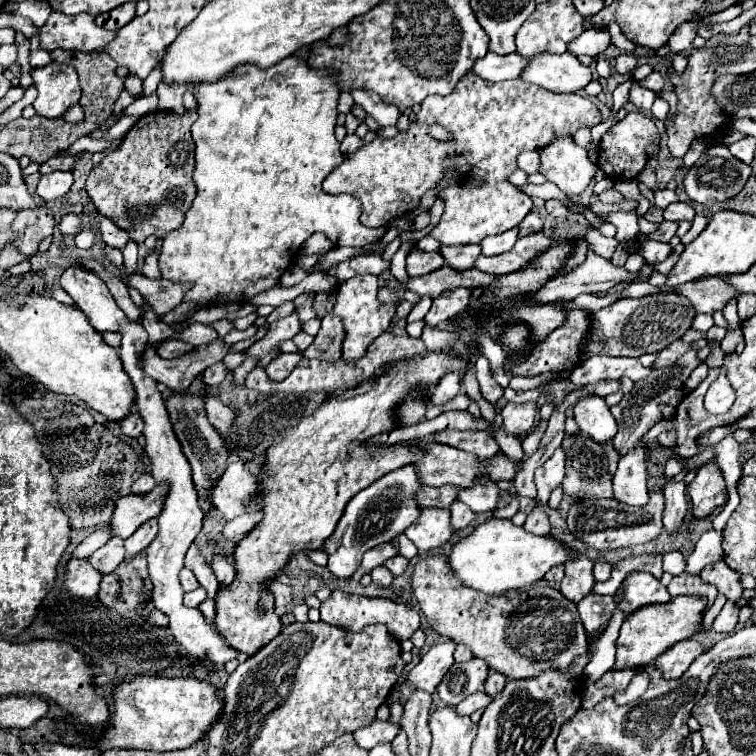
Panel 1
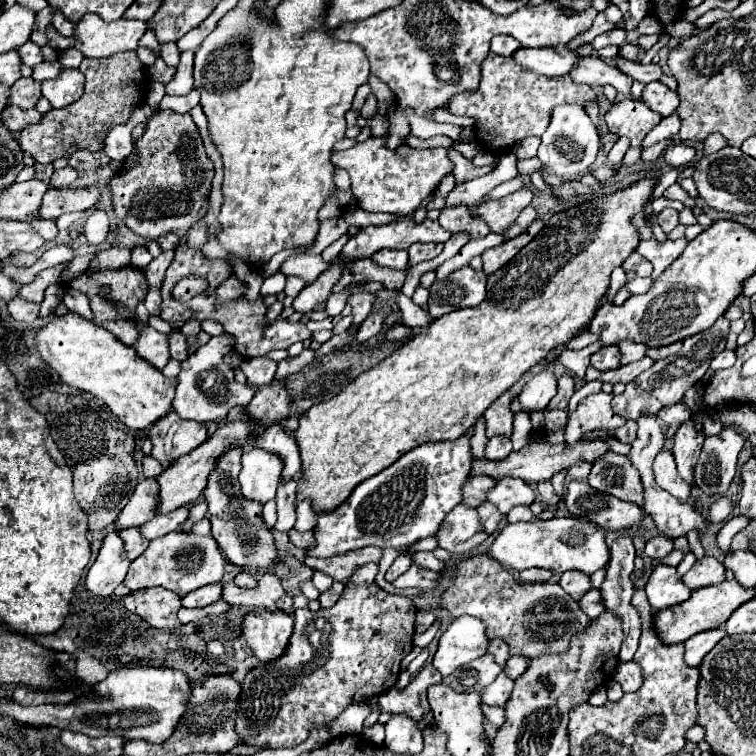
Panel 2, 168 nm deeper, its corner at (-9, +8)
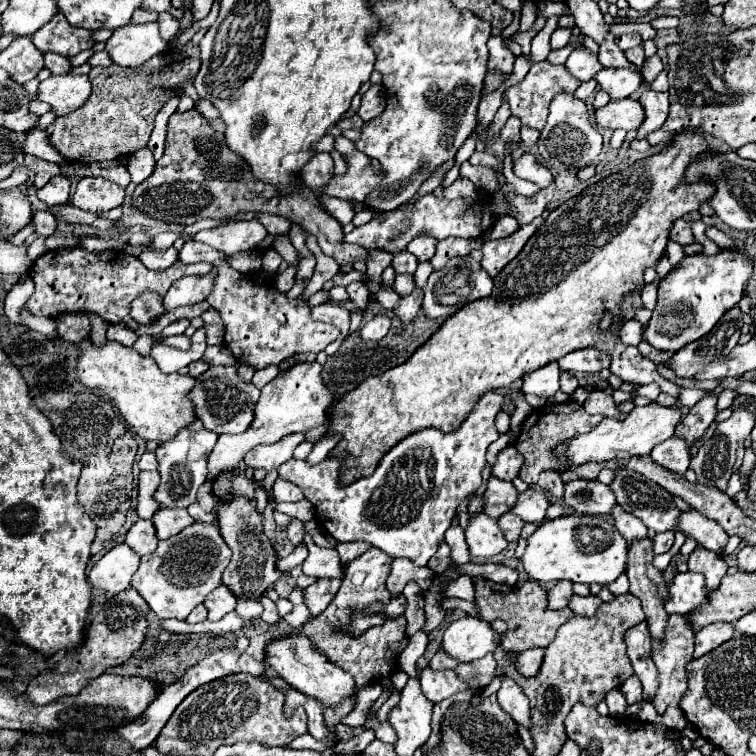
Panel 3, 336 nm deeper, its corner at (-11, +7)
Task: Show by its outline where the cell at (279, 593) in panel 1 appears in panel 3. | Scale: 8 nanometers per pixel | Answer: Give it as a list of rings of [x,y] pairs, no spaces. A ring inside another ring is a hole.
[[[220,586],[206,596],[204,606],[208,610],[208,620],[216,622],[216,620],[222,620],[228,612],[236,608],[236,598],[226,586]]]

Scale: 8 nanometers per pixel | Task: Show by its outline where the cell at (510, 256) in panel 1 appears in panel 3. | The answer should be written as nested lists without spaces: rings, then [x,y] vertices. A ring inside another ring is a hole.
[[[538,216],[536,220],[532,220],[526,226],[520,226],[514,234],[506,236],[506,238],[498,238],[498,240],[486,240],[482,244],[482,268],[494,278],[512,258],[516,258],[520,254],[520,250],[524,248],[524,244],[528,242],[528,238],[538,230],[538,226],[542,224],[542,218]]]

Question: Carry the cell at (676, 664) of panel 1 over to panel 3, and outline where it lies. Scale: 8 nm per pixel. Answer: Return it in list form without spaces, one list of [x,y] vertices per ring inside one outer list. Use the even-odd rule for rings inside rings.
[[[708,624],[700,630],[696,630],[696,650],[694,656],[700,658],[706,652],[718,648],[720,644],[728,642],[734,636],[734,626],[732,624]]]

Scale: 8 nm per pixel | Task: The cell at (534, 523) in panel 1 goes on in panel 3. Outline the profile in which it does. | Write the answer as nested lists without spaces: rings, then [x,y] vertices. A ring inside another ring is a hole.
[[[554,470],[542,472],[542,474],[540,474],[540,480],[538,480],[538,486],[540,486],[542,490],[546,490],[548,494],[556,496],[556,498],[562,498],[562,494],[564,494],[564,482],[562,482],[560,474],[554,472]]]

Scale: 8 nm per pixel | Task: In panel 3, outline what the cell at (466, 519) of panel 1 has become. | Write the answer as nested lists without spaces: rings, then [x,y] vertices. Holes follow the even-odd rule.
[[[508,512],[502,518],[498,518],[498,524],[500,524],[500,528],[502,528],[502,532],[504,532],[504,536],[506,536],[508,542],[518,542],[520,532],[522,532],[522,528],[524,528],[526,522],[520,520],[520,516]]]

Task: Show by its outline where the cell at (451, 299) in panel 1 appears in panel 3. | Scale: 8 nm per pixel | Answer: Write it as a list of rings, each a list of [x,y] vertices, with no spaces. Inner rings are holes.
[[[458,256],[446,262],[446,266],[442,270],[434,270],[430,274],[430,280],[424,288],[424,314],[428,318],[440,318],[440,316],[452,316],[454,312],[458,312],[460,308],[464,308],[466,304],[486,298],[492,294],[494,282],[492,278],[484,272],[484,268],[480,266],[480,262],[476,262],[472,256]]]

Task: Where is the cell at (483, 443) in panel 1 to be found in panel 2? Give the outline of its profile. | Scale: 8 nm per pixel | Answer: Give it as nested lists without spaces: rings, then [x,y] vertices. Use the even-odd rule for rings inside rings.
[[[494,435],[492,439],[488,439],[484,449],[486,459],[492,459],[492,461],[504,459],[506,455],[510,455],[510,451],[512,451],[512,441],[506,435]]]

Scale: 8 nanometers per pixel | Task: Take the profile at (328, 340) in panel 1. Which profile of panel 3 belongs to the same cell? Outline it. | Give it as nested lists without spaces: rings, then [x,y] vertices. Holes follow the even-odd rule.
[[[380,250],[368,252],[368,260],[366,260],[366,266],[368,266],[368,270],[366,270],[368,282],[366,282],[366,286],[370,288],[372,298],[374,298],[374,292],[380,290],[380,274],[382,274],[382,270],[390,262],[392,262],[392,254],[390,252],[380,252]]]

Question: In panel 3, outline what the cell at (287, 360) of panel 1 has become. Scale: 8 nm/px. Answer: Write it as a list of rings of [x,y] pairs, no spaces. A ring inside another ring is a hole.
[[[302,362],[294,368],[280,372],[272,384],[266,384],[262,388],[262,396],[256,404],[254,422],[250,428],[236,436],[220,436],[212,454],[210,454],[210,478],[216,478],[222,470],[236,468],[238,462],[244,458],[244,454],[260,444],[274,444],[282,436],[292,432],[306,432],[314,426],[326,424],[332,404],[336,402],[336,394],[330,392],[330,388],[322,382],[320,376],[322,366],[318,362]]]

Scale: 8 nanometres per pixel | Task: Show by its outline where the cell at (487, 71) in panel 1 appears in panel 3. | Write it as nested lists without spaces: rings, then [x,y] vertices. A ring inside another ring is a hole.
[[[576,48],[570,58],[566,60],[566,68],[570,70],[572,76],[576,76],[578,80],[586,82],[592,80],[596,76],[596,72],[602,70],[602,64],[598,64],[598,56],[588,52],[586,48]]]

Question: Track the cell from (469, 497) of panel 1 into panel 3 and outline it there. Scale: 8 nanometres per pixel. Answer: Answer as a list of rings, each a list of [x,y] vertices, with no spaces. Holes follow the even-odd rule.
[[[528,488],[524,494],[518,496],[518,502],[514,504],[512,512],[516,516],[520,516],[524,522],[532,522],[532,524],[544,524],[546,518],[546,510],[550,506],[550,500],[544,492]]]

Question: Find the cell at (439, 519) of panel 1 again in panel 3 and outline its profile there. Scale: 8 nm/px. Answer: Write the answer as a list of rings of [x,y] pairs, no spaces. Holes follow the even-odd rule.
[[[484,514],[470,518],[470,524],[466,528],[466,542],[470,556],[474,558],[490,558],[494,554],[500,554],[508,546],[508,540],[500,532],[496,520]]]

